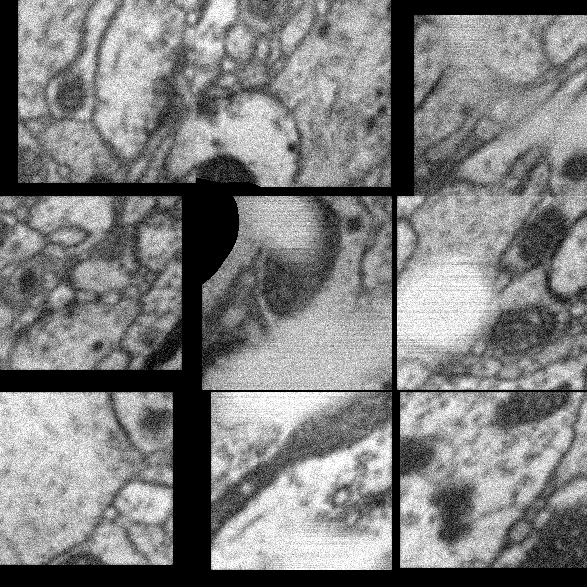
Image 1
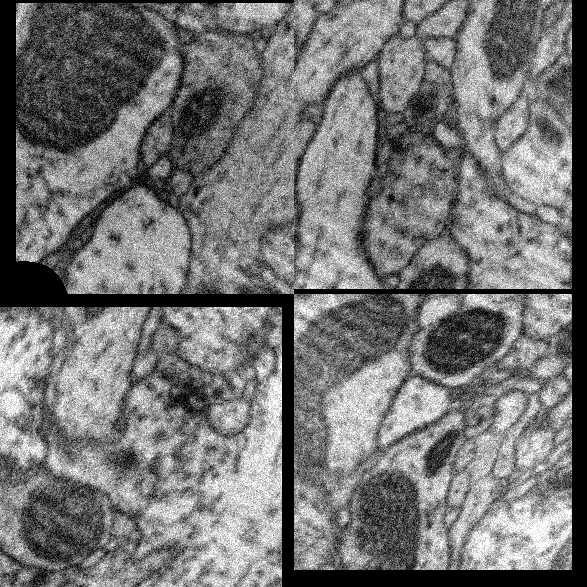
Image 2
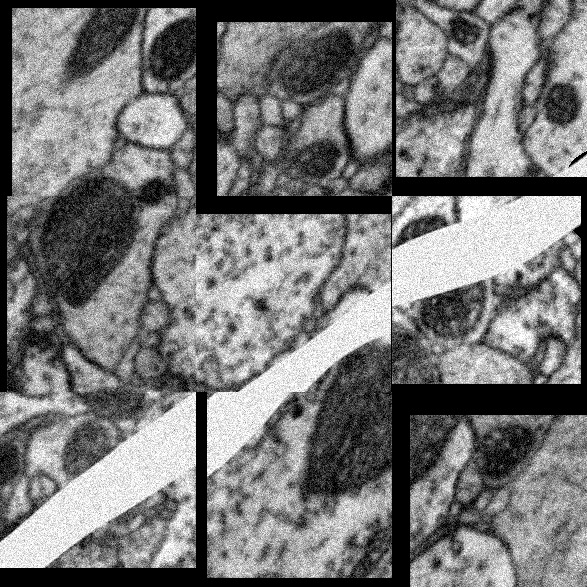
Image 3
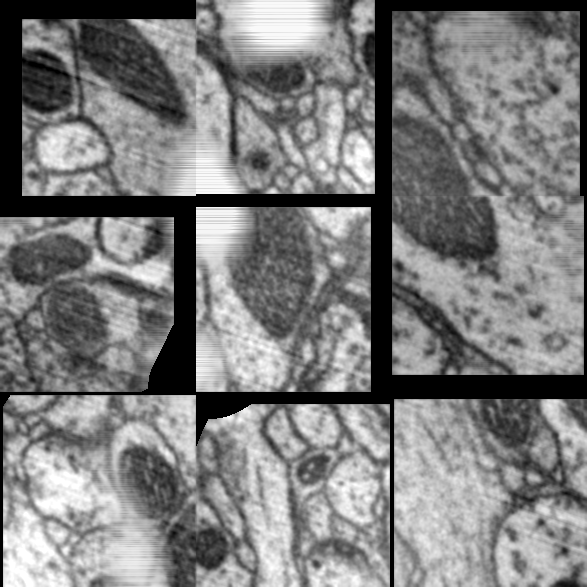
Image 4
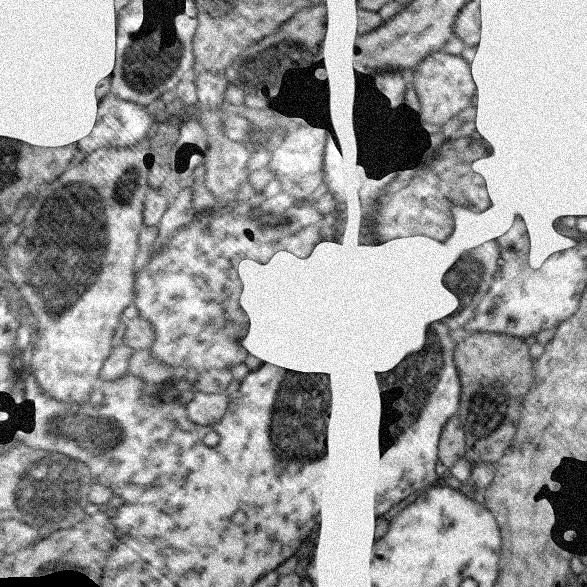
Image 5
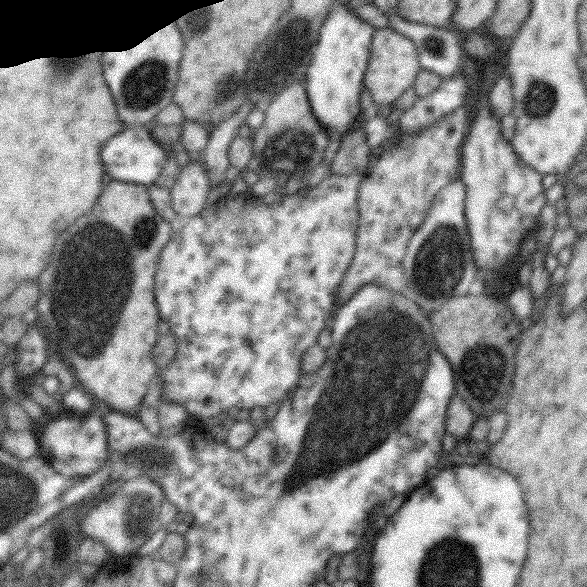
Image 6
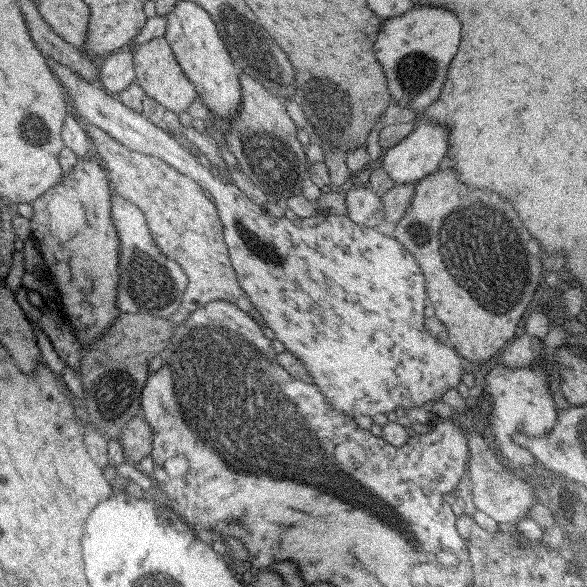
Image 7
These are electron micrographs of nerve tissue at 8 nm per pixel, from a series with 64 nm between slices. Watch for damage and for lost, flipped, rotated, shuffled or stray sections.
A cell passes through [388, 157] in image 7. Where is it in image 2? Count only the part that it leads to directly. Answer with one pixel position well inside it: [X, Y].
[422, 404]

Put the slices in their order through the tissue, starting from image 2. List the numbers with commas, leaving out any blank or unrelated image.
2, 5, 4, 3, 6, 7, 1

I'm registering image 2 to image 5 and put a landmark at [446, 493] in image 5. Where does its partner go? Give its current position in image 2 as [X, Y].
[146, 192]

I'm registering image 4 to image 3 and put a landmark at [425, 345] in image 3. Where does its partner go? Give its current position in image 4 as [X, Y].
[172, 530]

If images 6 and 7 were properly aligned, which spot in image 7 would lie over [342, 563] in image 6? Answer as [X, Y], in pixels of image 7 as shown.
[275, 575]

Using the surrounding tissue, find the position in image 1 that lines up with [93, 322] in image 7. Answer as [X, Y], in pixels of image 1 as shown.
[125, 123]

